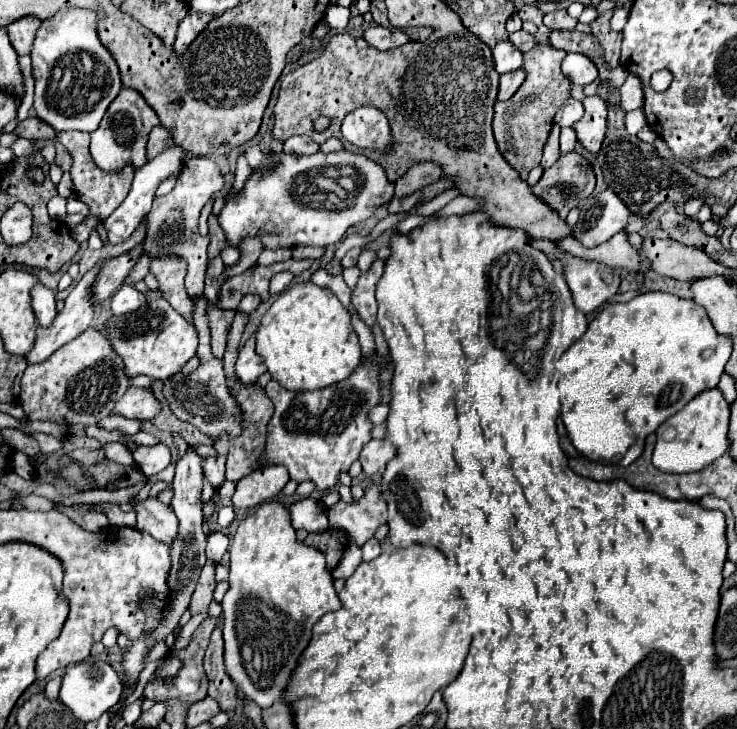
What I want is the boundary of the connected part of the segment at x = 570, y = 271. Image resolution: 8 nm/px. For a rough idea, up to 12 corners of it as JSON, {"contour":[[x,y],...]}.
{"contour":[[548,240],[532,246],[564,264],[574,306],[588,314],[610,300],[620,276]]}

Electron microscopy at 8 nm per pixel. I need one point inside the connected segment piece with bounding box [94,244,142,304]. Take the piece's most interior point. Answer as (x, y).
(114, 273)

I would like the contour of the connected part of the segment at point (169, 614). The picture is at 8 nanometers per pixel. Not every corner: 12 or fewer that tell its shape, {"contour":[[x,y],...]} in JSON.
{"contour":[[204,456],[176,460],[172,508],[180,520],[162,624],[124,654],[124,684],[136,682],[150,646],[188,610],[206,562],[202,532]]}

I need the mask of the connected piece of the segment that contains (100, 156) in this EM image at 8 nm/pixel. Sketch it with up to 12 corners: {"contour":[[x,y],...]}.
{"contour":[[122,88],[90,132],[96,166],[146,164],[160,120],[132,88]]}

